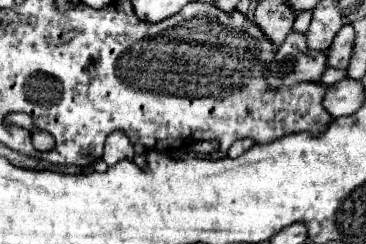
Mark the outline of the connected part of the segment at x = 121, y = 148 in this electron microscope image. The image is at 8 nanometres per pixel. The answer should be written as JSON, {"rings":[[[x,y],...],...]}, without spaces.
{"rings":[[[114,132],[106,138],[106,146],[104,146],[104,156],[102,160],[108,166],[118,164],[120,160],[134,160],[134,148],[128,142],[128,138],[122,132]]]}

